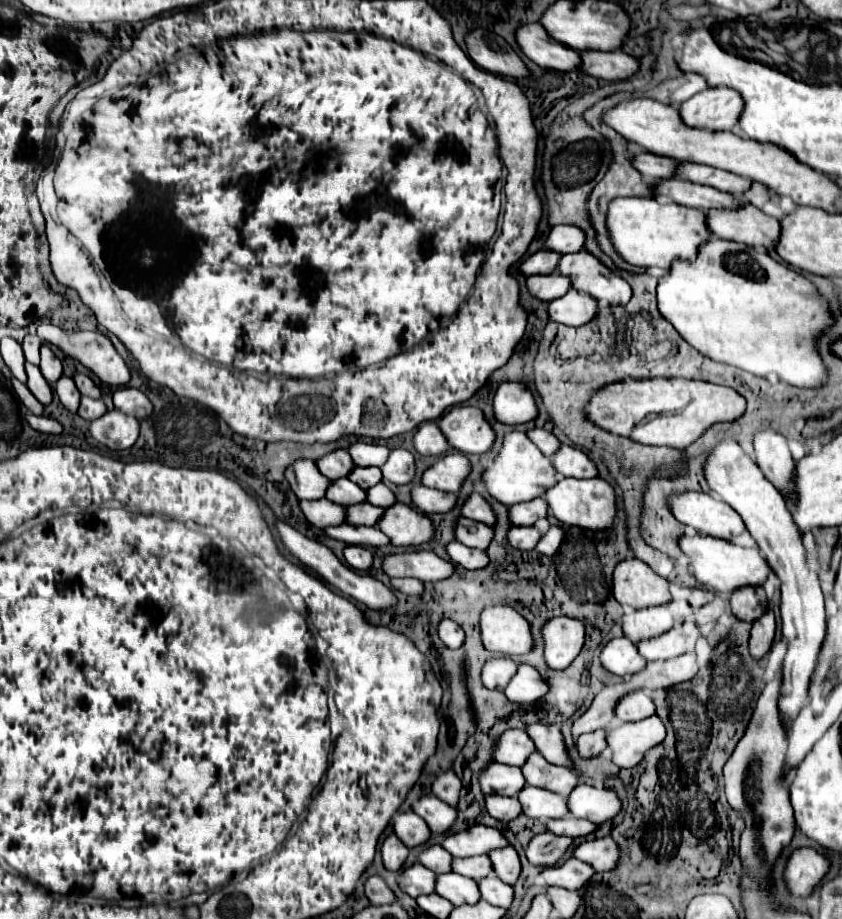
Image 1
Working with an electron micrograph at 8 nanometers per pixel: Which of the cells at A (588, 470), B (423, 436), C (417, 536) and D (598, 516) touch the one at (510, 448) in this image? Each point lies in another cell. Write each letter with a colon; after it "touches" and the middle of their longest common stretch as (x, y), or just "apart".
A: touches (553, 467)
B: apart
C: apart
D: touches (550, 486)

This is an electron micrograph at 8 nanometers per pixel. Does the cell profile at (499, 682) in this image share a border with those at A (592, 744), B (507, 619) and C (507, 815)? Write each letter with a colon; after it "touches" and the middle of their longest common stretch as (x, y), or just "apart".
A: apart
B: touches (506, 656)
C: apart

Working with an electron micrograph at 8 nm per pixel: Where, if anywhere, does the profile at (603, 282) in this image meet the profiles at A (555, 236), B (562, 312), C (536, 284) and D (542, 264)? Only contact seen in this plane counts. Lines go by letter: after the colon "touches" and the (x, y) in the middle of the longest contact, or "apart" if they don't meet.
A: touches (572, 252)
B: touches (587, 294)
C: touches (565, 276)
D: touches (557, 263)

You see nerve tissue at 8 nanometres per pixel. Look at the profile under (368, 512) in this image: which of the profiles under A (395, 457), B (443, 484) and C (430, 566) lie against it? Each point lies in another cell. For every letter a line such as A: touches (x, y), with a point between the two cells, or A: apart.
A: apart
B: apart
C: apart

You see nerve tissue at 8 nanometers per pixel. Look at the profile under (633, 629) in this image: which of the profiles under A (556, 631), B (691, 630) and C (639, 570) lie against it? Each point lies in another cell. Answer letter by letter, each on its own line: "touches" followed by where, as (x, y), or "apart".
A: apart
B: touches (664, 632)
C: touches (647, 606)

